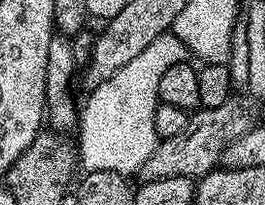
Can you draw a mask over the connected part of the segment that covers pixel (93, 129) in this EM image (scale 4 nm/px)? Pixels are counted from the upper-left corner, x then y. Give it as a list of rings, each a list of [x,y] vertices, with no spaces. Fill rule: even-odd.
[[[173,36],[159,38],[142,56],[130,60],[122,72],[91,91],[85,102],[83,99],[78,123],[78,162],[85,171],[118,172],[125,176],[140,171],[160,141],[154,128],[154,112],[160,103],[158,80],[171,65],[188,62],[189,58],[189,50],[182,40]]]

